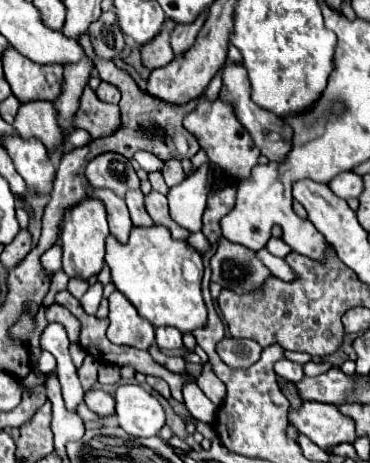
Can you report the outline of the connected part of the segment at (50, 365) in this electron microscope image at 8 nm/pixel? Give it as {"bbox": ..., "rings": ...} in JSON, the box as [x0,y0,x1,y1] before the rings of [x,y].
{"bbox":[38,351,56,375],"rings":[[[42,351],[42,355],[40,355],[40,365],[38,365],[40,369],[40,373],[42,375],[48,375],[50,371],[54,371],[56,369],[56,363],[54,363],[54,355],[50,355],[48,351]]]}

